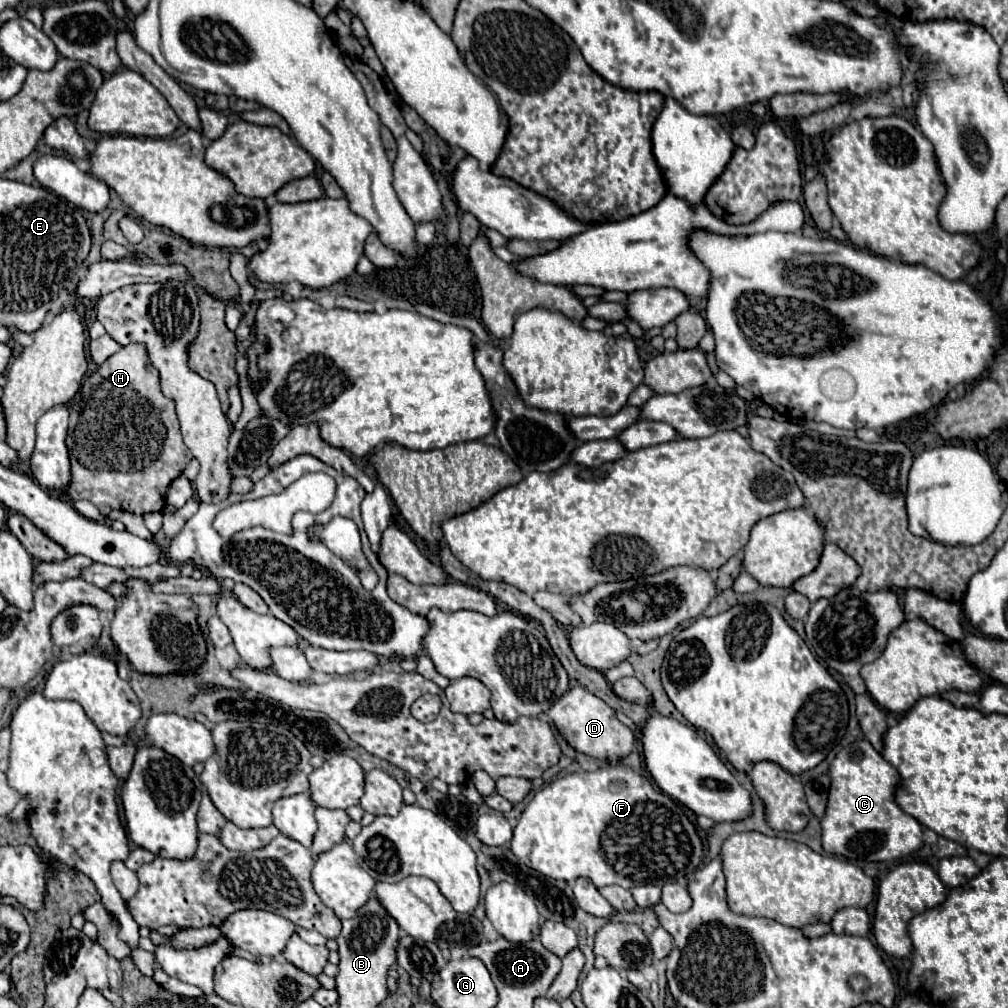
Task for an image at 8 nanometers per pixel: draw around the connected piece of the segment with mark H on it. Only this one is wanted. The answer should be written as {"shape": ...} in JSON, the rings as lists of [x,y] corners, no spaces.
{"shape":[[[127,345],[111,355],[95,373],[91,373],[75,403],[71,405],[67,449],[71,459],[71,483],[65,487],[65,497],[75,503],[79,499],[91,501],[105,517],[113,509],[123,509],[135,515],[161,511],[165,507],[165,493],[169,483],[181,475],[185,465],[193,459],[179,433],[175,405],[161,393],[159,373],[147,361],[145,345]]]}

